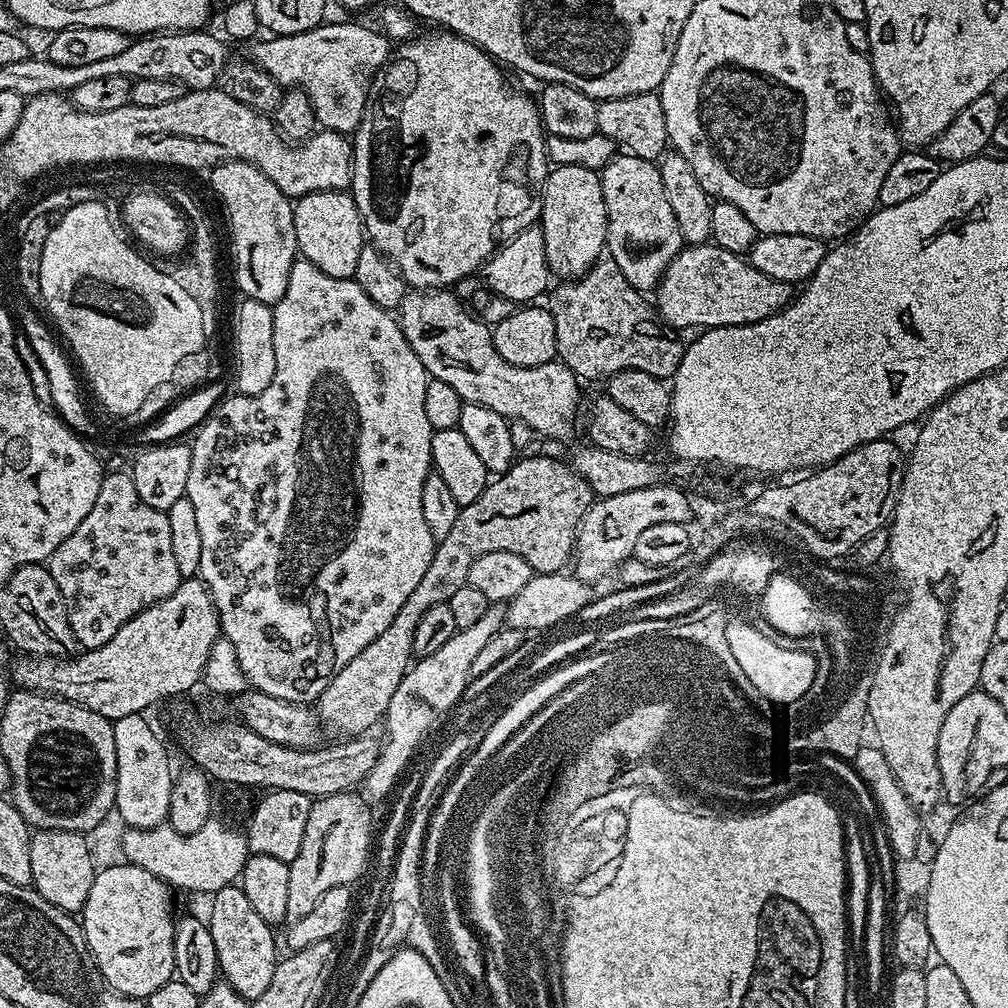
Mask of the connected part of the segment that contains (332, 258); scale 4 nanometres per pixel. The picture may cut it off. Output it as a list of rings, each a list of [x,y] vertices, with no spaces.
[[[351,191],[306,194],[293,203],[292,213],[299,255],[314,262],[330,278],[353,279],[358,270],[358,254],[366,246],[366,233]]]

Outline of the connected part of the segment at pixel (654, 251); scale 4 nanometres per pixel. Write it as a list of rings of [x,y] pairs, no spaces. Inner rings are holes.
[[[617,154],[599,171],[605,200],[608,236],[606,252],[622,270],[626,282],[648,294],[660,283],[666,266],[685,247],[678,221],[666,202],[662,174],[651,160],[631,154]]]

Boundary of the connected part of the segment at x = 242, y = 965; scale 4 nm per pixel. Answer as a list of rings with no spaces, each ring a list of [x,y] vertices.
[[[228,884],[222,890],[211,893],[212,909],[206,915],[206,923],[210,930],[210,938],[214,938],[214,950],[218,950],[218,962],[223,979],[231,985],[246,1001],[254,1001],[270,986],[270,978],[274,978],[274,970],[278,963],[276,956],[276,936],[273,925],[266,921],[254,910],[250,898],[236,884]]]

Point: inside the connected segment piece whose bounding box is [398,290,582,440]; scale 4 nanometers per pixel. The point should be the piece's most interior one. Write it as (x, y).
(456, 347)

